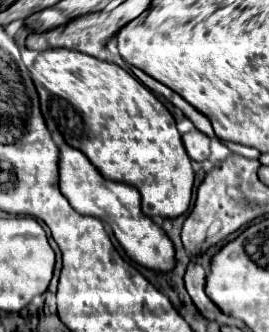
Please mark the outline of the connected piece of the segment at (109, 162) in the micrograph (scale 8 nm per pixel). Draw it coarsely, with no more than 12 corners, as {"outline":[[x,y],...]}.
{"outline":[[45,50],[41,112],[149,218],[187,212],[171,112],[117,64]]}

